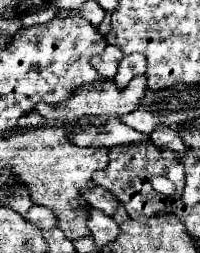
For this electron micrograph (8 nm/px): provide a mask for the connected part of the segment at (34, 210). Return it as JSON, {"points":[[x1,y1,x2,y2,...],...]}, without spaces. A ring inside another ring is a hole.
{"points":[[33,205,33,207,27,211,25,219,27,219,29,223,33,223,33,225,41,227,41,229,51,229,51,227,57,227,57,219,55,219,53,211,51,211,51,209,47,209,47,207]]}

